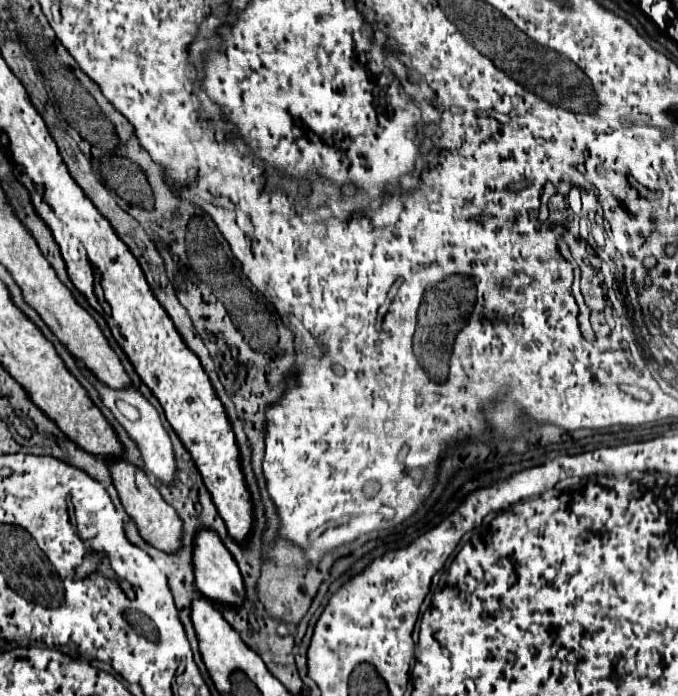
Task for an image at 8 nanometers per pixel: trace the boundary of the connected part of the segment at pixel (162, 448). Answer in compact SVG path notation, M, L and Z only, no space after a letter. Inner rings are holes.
M83 369L83 373L85 373L85 377L97 387L97 391L99 391L103 403L111 409L111 413L115 415L115 419L125 427L125 431L131 435L131 439L139 445L141 455L143 455L143 461L145 461L145 469L147 469L151 475L155 475L155 479L159 479L161 483L171 485L171 481L175 481L175 469L177 469L177 467L175 467L175 453L173 453L171 439L169 439L167 431L163 429L161 419L159 419L159 413L155 411L155 407L153 407L137 389L127 389L127 393L111 393L111 389L103 389L103 385L99 385L99 383L95 381L95 377L91 377L91 373L87 373L87 369ZM123 401L139 409L139 419L137 419L137 421L127 419L127 417L119 411L119 403L123 403Z

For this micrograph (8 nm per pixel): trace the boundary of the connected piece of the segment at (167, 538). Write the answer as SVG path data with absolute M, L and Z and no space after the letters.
M111 461L107 463L115 481L115 487L119 491L121 503L125 507L125 511L131 515L131 519L137 523L137 529L141 533L141 537L153 545L155 549L161 549L165 553L177 553L183 547L183 521L177 515L177 511L163 501L163 497L159 495L159 491L155 489L155 485L149 481L149 477L145 475L145 471L129 465L127 461Z

